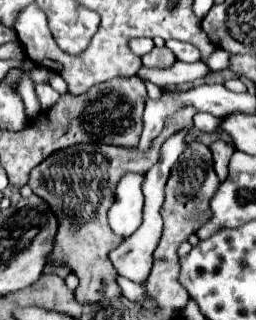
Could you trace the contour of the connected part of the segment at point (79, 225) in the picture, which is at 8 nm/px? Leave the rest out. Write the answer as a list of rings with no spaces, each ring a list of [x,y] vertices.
[[[182,106],[178,113],[168,117],[162,134],[158,136],[158,142],[154,142],[154,150],[148,150],[146,154],[140,154],[140,150],[122,150],[116,146],[82,144],[52,154],[30,172],[28,186],[34,194],[50,202],[50,208],[54,210],[54,214],[58,214],[60,220],[50,262],[54,262],[56,266],[64,264],[78,274],[80,286],[76,290],[76,298],[80,304],[122,296],[116,284],[116,270],[114,266],[110,266],[108,260],[108,254],[122,242],[122,238],[118,238],[110,230],[106,220],[106,214],[114,202],[116,184],[128,170],[148,170],[158,160],[158,148],[162,146],[162,142],[170,134],[174,134],[174,130],[182,130],[182,126],[192,126],[194,114],[194,106]]]

